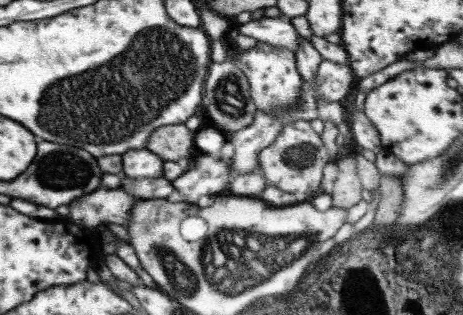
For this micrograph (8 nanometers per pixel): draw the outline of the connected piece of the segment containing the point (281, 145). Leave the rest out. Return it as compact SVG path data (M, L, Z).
M293 121L284 126L277 138L262 148L258 156L258 164L269 185L291 194L303 194L306 198L319 190L323 167L330 162L328 148L317 132L313 131L309 121Z

